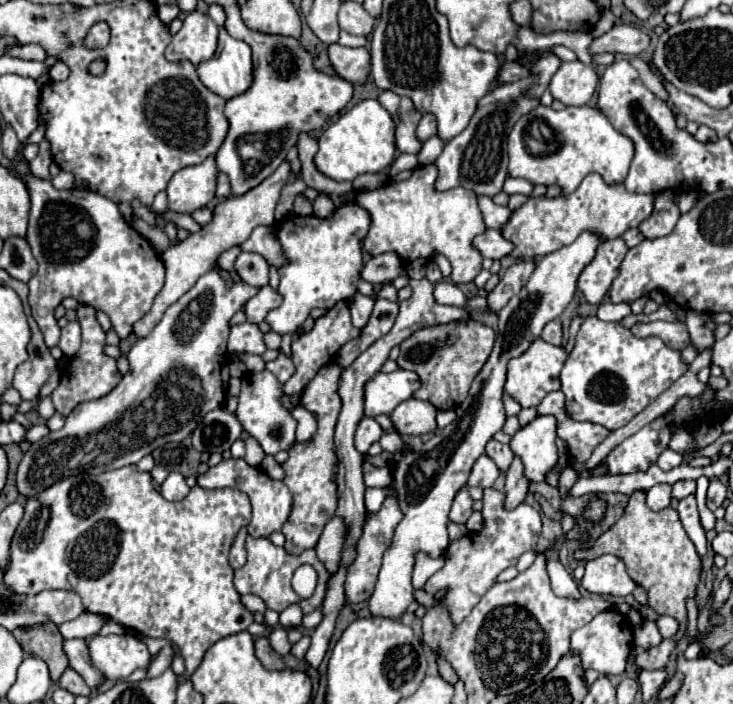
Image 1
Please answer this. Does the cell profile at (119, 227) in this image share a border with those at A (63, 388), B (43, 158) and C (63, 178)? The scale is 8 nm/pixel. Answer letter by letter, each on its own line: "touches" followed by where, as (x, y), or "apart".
A: touches (88, 305)
B: touches (38, 177)
C: touches (58, 189)

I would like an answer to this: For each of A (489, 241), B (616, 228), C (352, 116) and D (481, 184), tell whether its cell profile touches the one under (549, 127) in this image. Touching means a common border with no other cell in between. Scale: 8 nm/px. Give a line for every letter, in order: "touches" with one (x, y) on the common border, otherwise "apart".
A: apart
B: touches (599, 175)
C: apart
D: touches (509, 133)

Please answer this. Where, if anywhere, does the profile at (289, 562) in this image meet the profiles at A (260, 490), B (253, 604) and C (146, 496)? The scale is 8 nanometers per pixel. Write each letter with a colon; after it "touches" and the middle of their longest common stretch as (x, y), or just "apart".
A: touches (258, 537)
B: touches (258, 596)
C: touches (233, 583)

